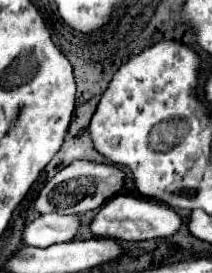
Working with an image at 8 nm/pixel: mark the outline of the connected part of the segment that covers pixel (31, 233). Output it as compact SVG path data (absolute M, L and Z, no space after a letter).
M44 214L38 216L32 224L28 224L22 232L24 246L46 248L52 244L68 242L78 232L78 216L62 216L62 214Z

